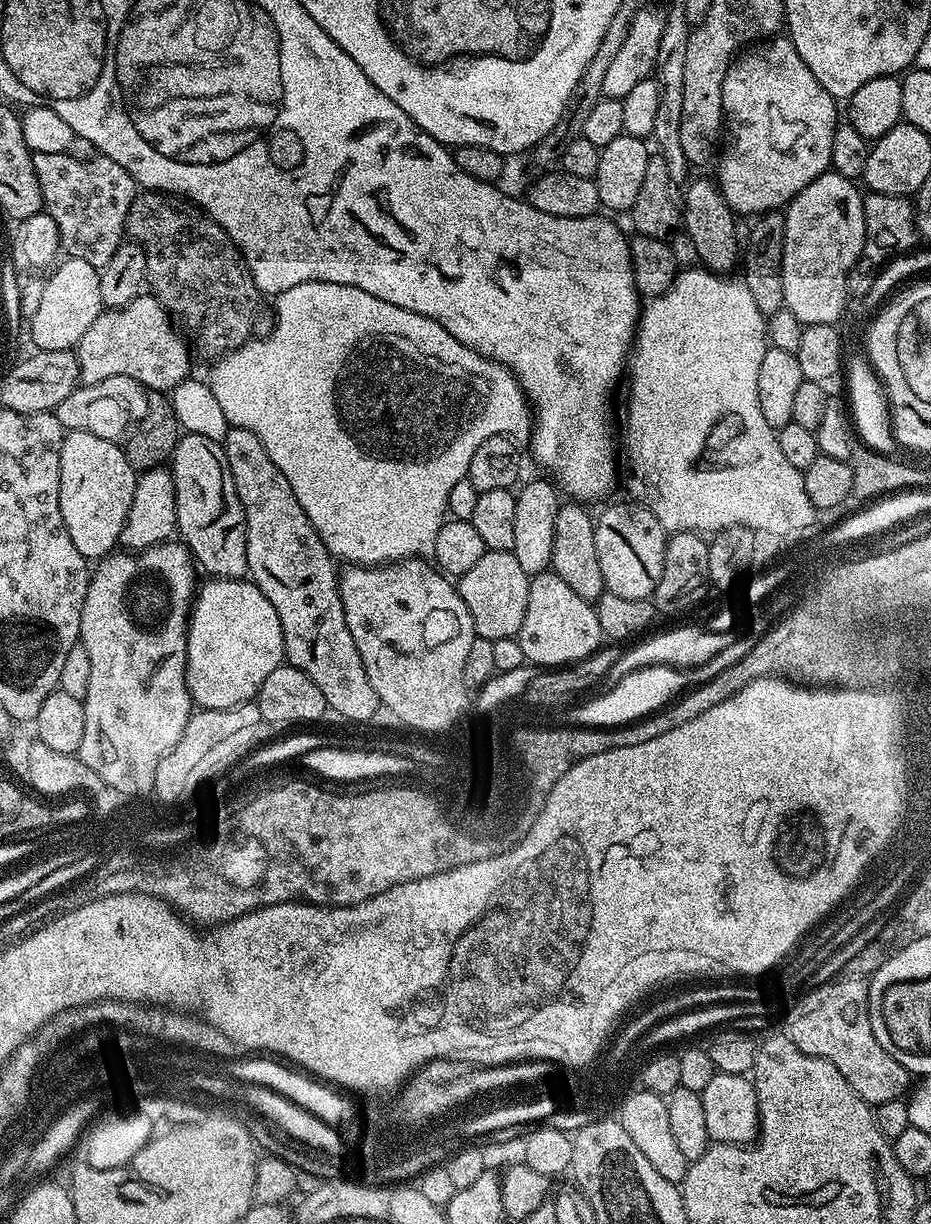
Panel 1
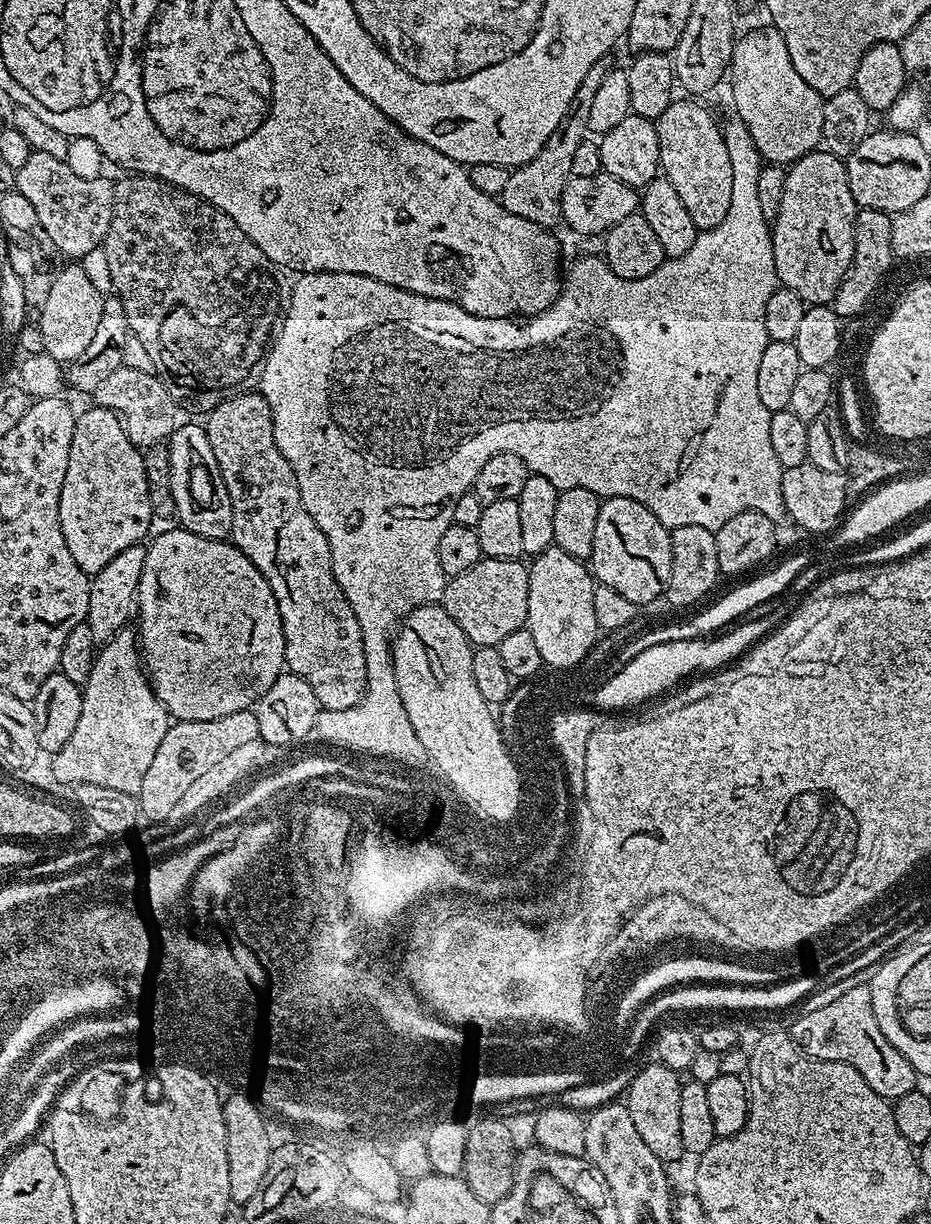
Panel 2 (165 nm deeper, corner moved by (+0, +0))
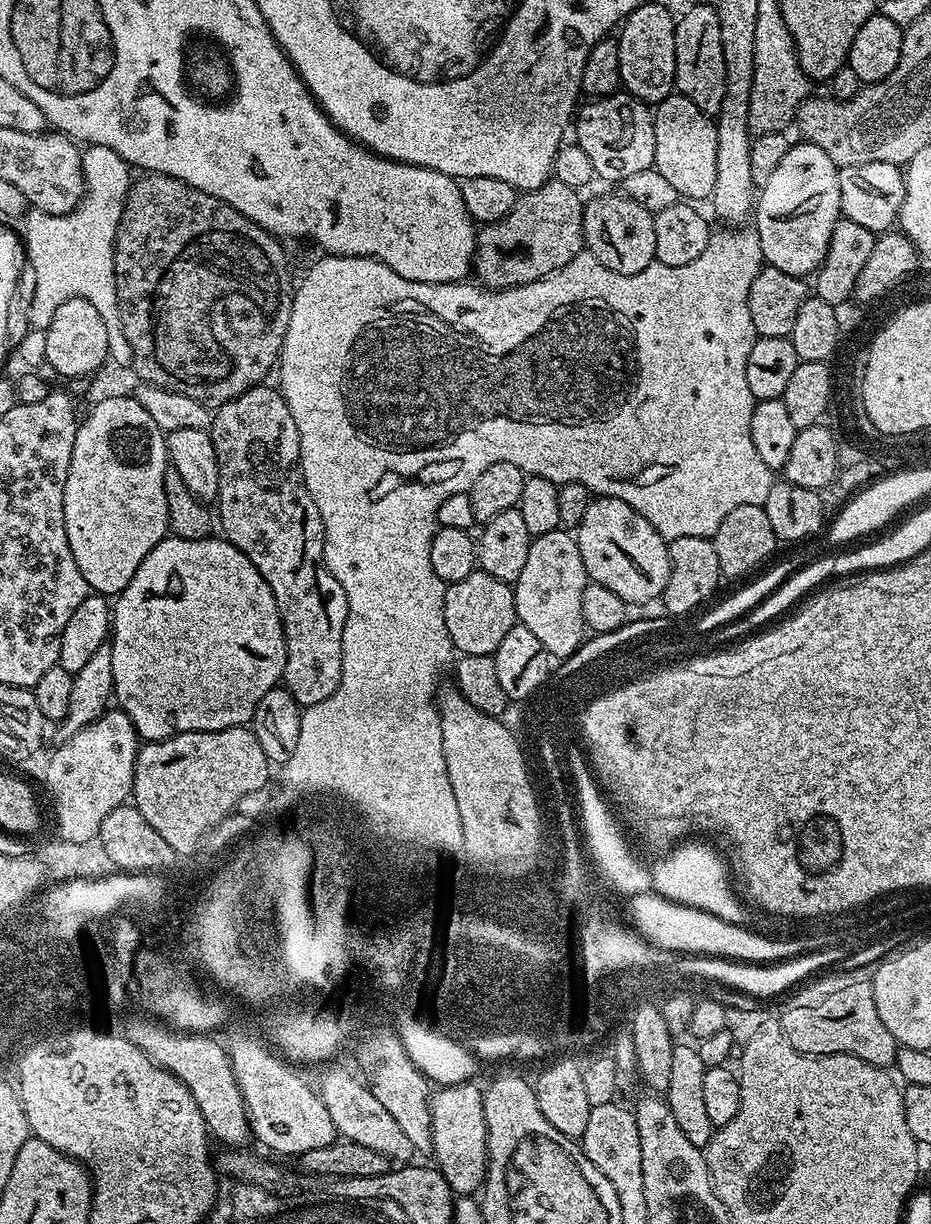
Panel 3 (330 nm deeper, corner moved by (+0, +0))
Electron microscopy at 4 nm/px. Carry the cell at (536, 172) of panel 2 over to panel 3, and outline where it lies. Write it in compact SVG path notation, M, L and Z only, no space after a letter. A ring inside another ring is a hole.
M550 178L542 186L517 195L510 214L492 224L483 225L476 233L474 276L485 289L517 288L538 282L554 274L570 258L585 251L584 206L577 189Z

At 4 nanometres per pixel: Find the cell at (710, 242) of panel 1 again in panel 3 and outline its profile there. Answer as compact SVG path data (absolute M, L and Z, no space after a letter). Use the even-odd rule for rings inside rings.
M679 94L667 96L661 104L655 105L654 115L654 166L670 186L674 186L677 197L688 202L707 201L714 190L714 182L718 178L718 134L716 122L707 116L690 98Z

